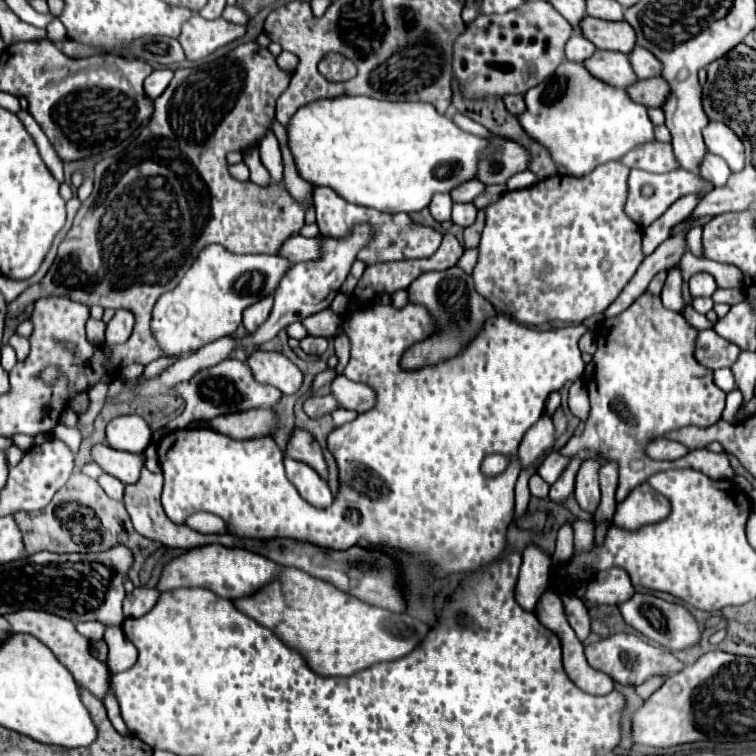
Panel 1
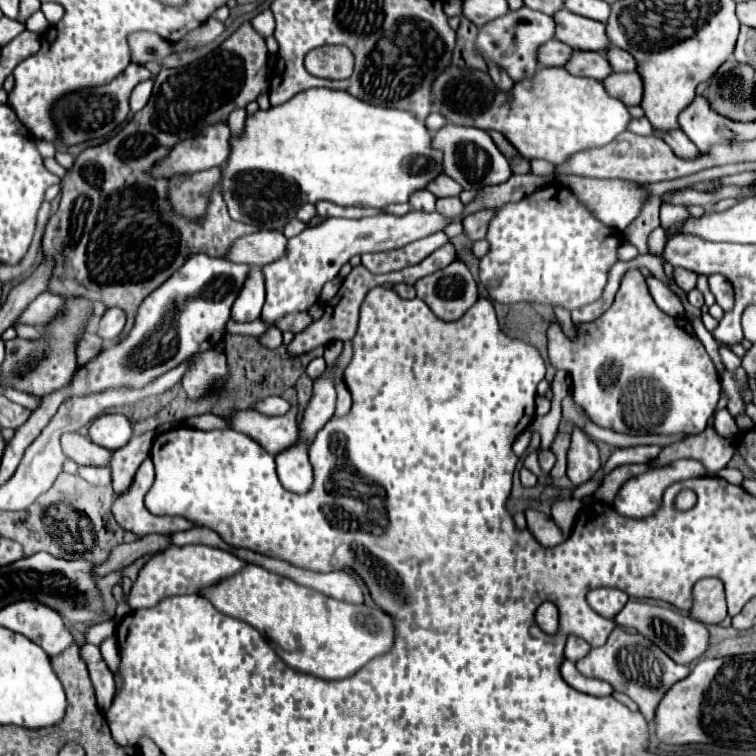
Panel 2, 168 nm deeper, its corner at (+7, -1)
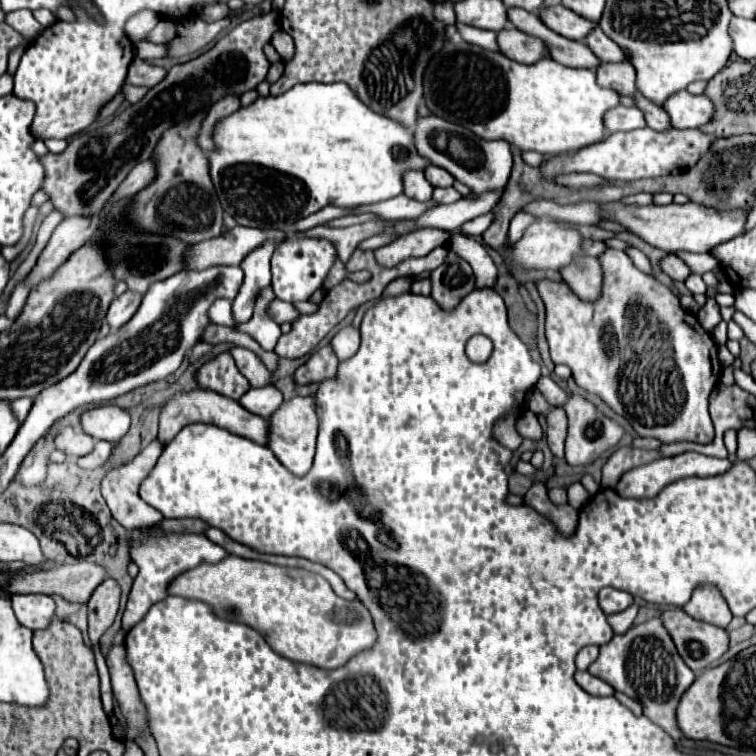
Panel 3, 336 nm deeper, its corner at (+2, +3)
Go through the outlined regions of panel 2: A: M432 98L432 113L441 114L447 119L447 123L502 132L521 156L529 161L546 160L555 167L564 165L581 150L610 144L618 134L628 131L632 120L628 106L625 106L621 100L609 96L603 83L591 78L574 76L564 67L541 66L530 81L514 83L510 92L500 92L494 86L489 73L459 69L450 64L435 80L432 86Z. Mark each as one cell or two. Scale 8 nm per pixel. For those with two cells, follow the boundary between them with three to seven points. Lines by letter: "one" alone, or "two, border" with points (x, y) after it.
A: one

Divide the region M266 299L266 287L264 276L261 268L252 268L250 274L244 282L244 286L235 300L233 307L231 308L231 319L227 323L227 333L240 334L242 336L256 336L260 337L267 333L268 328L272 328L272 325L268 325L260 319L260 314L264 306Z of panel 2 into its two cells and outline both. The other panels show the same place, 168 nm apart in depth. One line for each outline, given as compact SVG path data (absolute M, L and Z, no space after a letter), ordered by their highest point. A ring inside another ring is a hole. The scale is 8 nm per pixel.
M252 268L231 308L231 319L245 323L260 319L266 299L266 287L261 268Z
M230 319L227 323L226 329L227 333L260 337L267 333L268 328L272 327L272 325L268 325L268 322L265 322L261 319L245 323L234 322L234 320Z

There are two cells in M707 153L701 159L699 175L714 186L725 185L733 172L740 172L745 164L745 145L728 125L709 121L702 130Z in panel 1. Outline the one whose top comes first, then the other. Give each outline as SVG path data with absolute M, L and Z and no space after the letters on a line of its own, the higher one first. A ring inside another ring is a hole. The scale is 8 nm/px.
M709 121L702 130L707 152L721 157L730 171L740 172L745 164L745 145L728 125L719 121Z
M712 152L705 153L700 161L699 175L711 181L714 186L725 185L725 181L728 181L732 173L728 164Z

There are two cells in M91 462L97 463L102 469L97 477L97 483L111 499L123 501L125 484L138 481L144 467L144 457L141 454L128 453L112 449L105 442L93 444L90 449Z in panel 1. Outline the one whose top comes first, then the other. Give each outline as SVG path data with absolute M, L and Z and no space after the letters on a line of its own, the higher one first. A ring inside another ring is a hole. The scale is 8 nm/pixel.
M105 442L93 444L90 453L91 462L97 463L102 472L116 477L125 484L136 483L144 467L144 457L141 454L112 449Z
M102 472L97 477L97 483L104 489L106 495L111 499L117 499L117 501L123 501L125 483L116 479L112 475Z

